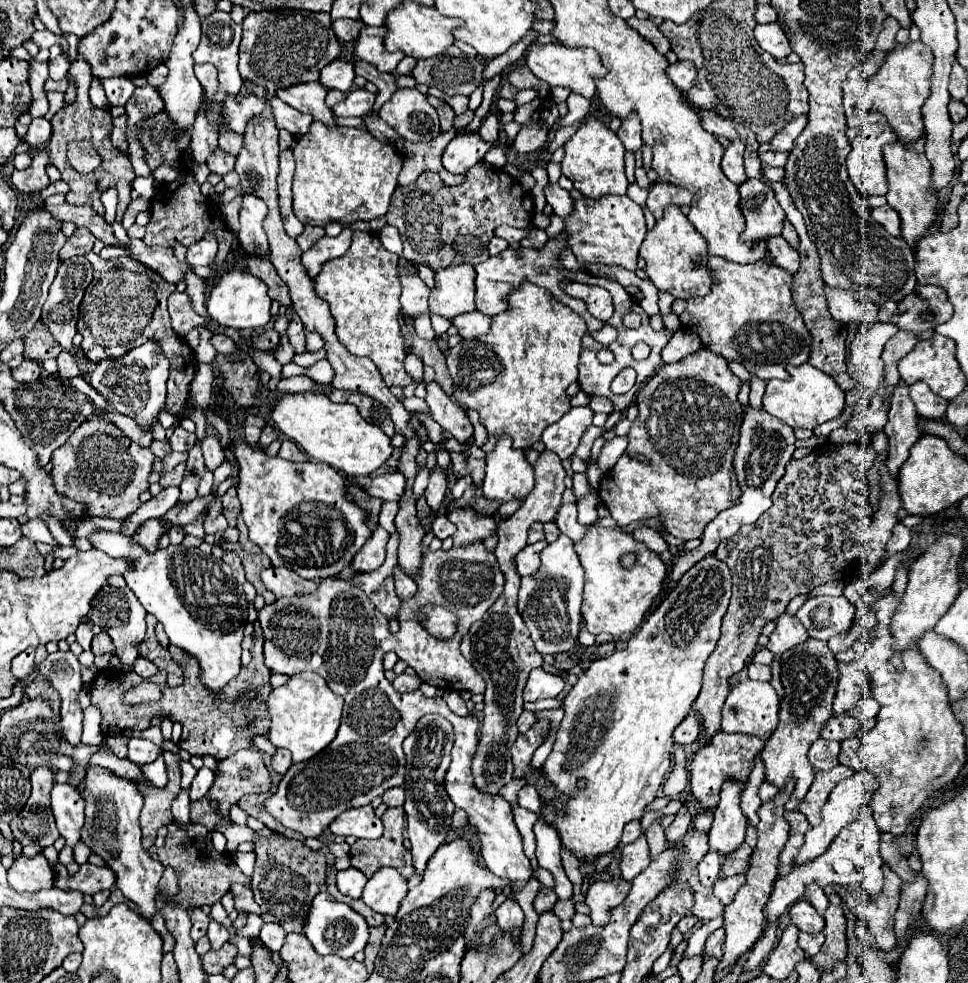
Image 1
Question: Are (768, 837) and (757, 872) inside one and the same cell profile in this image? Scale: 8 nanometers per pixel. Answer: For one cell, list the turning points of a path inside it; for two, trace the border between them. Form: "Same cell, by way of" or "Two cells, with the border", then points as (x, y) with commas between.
Same cell, by way of (764, 856)

